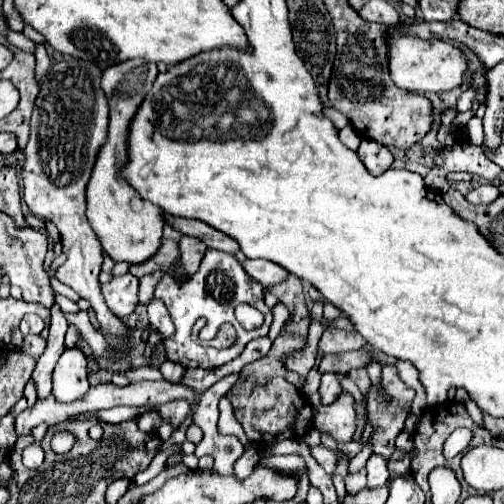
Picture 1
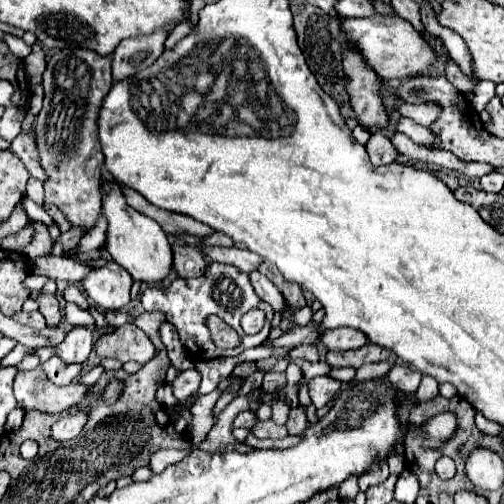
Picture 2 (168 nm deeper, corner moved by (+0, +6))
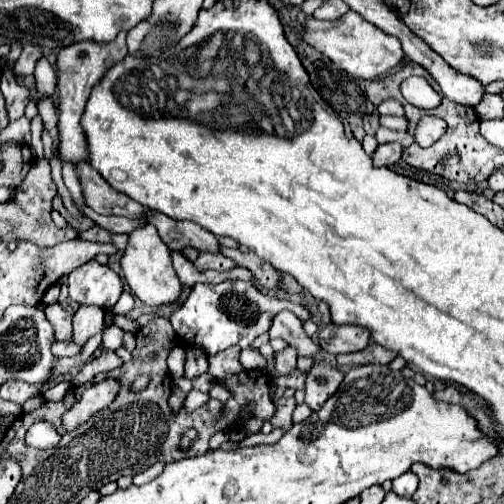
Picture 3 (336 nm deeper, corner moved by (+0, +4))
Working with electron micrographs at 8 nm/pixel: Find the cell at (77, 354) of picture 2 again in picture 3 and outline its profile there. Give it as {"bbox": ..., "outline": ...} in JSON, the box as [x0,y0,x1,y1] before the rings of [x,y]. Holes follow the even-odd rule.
{"bbox":[74,305,104,345],"outline":[[[80,305],[74,313],[74,343],[84,345],[104,327],[104,309],[96,305]]]}

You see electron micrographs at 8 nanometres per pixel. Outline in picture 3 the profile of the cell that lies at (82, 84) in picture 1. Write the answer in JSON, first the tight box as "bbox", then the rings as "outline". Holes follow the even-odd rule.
{"bbox":[56,31,126,161],"outline":[[[120,31],[120,35],[112,43],[72,43],[64,47],[58,53],[56,61],[56,75],[58,75],[58,95],[60,95],[60,107],[58,107],[58,139],[60,139],[60,157],[64,161],[84,161],[88,155],[86,149],[86,137],[80,129],[80,117],[84,113],[88,95],[92,87],[102,79],[102,75],[118,61],[126,57],[126,33]]]}

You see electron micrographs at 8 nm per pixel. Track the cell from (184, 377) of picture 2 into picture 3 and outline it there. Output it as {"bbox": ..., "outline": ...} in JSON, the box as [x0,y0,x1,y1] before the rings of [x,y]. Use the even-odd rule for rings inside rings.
{"bbox":[186,347,208,379],"outline":[[[186,347],[186,379],[202,375],[208,371],[208,355],[202,347]]]}

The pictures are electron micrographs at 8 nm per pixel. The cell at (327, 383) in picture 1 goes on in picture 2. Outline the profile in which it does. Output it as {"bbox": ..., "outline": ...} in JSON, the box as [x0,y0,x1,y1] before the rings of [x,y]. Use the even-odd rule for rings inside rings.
{"bbox":[308,377,340,407],"outline":[[[314,377],[308,381],[308,389],[310,389],[310,397],[314,407],[324,407],[332,395],[336,395],[336,391],[340,389],[340,381],[332,379],[332,377]]]}

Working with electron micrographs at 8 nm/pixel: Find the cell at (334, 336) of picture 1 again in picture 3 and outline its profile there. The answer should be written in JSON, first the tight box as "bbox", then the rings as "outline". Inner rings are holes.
{"bbox":[318,325,370,355],"outline":[[[326,325],[318,333],[320,347],[332,355],[362,351],[370,341],[370,331],[356,325]]]}

